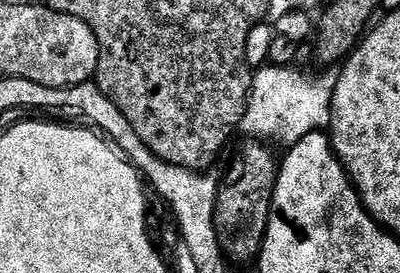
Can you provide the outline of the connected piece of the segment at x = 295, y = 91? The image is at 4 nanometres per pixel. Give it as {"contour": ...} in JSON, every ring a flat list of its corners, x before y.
{"contour":[[295,67,268,68,254,74,251,101,247,105,242,132,247,132,251,139,271,139,283,144,283,147,290,147,307,134,326,130,331,124,336,74,323,73,320,77,314,77,311,73,298,73]]}

